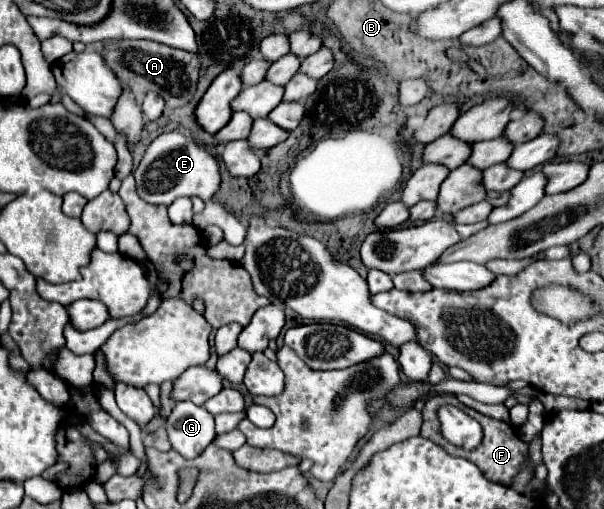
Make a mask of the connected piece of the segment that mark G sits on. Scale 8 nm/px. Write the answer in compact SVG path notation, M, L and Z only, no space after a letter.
M176 402L166 430L172 448L184 458L196 458L216 438L214 416L204 406L192 402Z

